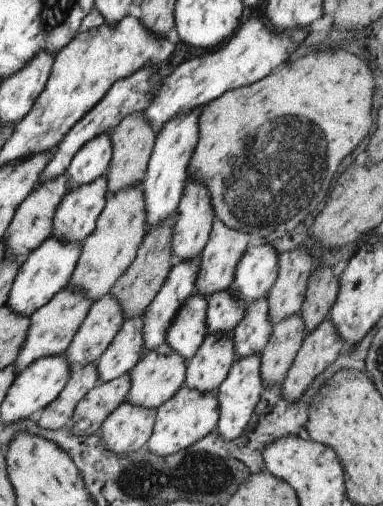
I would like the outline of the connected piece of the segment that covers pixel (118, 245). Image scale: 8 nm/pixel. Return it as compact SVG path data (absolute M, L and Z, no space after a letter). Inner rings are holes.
M139 183L118 189L113 195L107 196L94 228L81 242L80 254L67 286L83 292L92 299L92 303L109 293L116 279L133 261L146 233L145 223L144 195Z

